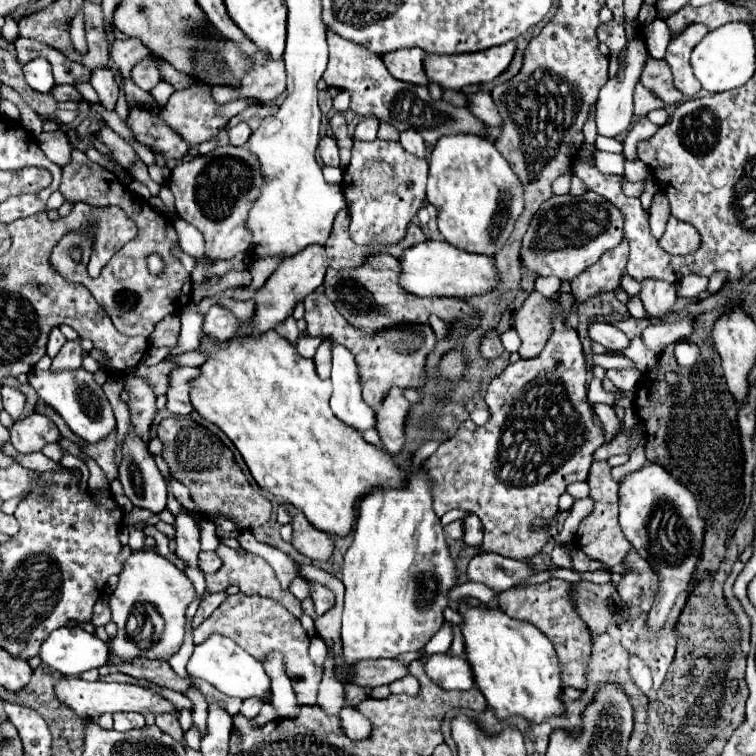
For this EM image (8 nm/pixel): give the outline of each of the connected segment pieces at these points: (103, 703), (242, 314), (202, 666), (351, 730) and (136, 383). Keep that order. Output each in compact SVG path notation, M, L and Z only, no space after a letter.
M63 676L55 682L55 696L61 700L65 706L69 706L77 716L83 718L99 718L103 712L139 712L139 714L161 714L161 712L175 712L173 704L169 704L163 696L159 696L155 690L147 690L141 686L131 686L131 684L117 684L117 682L87 682L77 676Z
M229 298L229 300L219 300L217 304L221 304L221 306L233 310L233 312L241 318L241 322L249 322L249 320L253 320L255 310L257 310L257 304L255 304L253 298L251 298L251 300L245 300L245 302L239 302L239 300Z
M211 634L203 644L195 646L193 656L187 662L187 672L189 676L207 680L227 696L249 698L249 696L267 696L271 692L269 678L265 678L265 670L261 662L251 654L247 654L241 646L233 644L233 640L221 634Z
M343 704L343 710L339 712L341 716L341 728L343 732L353 738L353 740L363 740L371 732L371 724L367 718L363 718L359 712L355 712L353 706Z
M139 378L125 380L125 388L131 394L131 426L135 432L145 436L145 440L149 440L149 426L157 412L153 388Z

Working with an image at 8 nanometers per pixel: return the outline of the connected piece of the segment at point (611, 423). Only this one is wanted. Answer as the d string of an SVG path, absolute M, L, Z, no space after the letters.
M595 404L593 406L593 410L597 412L597 416L601 418L601 422L603 422L603 426L605 426L605 436L607 436L607 442L621 430L621 426L617 424L617 418L615 418L615 412L613 412L613 408L611 406L607 406L607 404Z

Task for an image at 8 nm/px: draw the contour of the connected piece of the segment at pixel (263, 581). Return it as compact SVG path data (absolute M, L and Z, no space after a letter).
M219 542L217 554L219 554L219 558L223 560L223 566L221 566L215 574L205 574L205 578L207 578L207 590L209 590L209 592L221 592L221 590L225 590L229 584L235 584L235 586L239 586L239 590L241 590L243 594L257 594L257 596L273 598L273 600L281 602L295 618L301 618L301 616L303 616L301 600L295 598L289 590L283 590L283 588L281 588L279 578L275 576L275 570L273 570L263 558L251 556L251 554L241 556L241 554L237 554L233 548L225 546L223 542Z

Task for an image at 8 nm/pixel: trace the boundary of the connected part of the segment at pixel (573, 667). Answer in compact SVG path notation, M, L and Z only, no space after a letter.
M547 580L543 584L519 586L497 594L497 604L505 610L507 616L531 622L537 626L555 646L561 664L561 680L565 686L573 686L583 690L585 688L585 664L591 654L591 634L573 610L571 596L569 596L569 582L565 580Z

